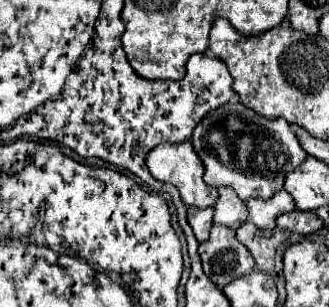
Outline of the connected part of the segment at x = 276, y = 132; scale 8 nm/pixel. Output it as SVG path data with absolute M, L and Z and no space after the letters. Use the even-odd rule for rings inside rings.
M228 102L208 112L194 128L192 144L204 164L204 182L210 186L230 186L242 200L270 198L284 186L286 172L306 160L290 124L282 118L268 122L240 102Z

